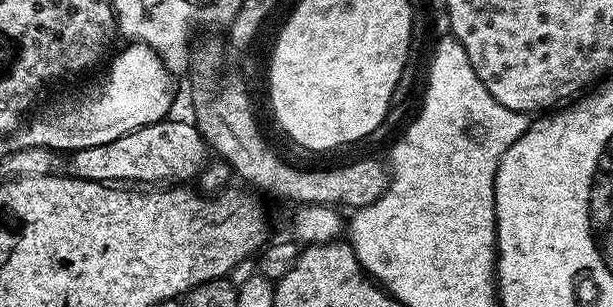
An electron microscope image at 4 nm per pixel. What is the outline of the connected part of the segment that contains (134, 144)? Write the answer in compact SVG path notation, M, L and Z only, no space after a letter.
M166 117L107 145L91 145L68 156L64 170L74 179L110 185L181 185L196 180L207 163L207 144L192 122Z

